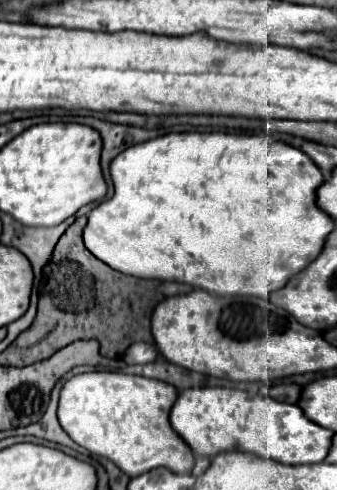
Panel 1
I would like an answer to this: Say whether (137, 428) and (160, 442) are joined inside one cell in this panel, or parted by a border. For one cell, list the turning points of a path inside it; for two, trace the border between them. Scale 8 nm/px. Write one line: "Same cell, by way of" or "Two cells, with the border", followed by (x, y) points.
Same cell, by way of (146, 440)

